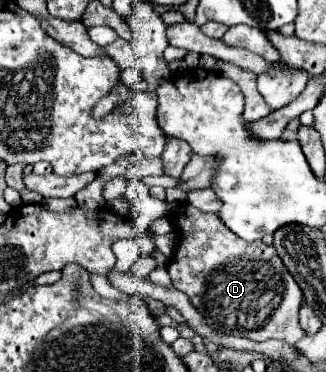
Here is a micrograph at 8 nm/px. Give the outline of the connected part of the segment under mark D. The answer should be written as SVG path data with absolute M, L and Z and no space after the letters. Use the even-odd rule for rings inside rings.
M188 203L181 204L179 212L172 218L176 228L181 229L182 237L177 237L180 244L177 244L173 261L167 265L167 273L173 287L183 291L205 319L211 319L207 325L219 333L235 333L237 337L247 337L251 341L283 339L287 343L297 343L305 335L299 327L303 293L291 273L287 273L283 261L279 261L273 245L265 245L263 241L247 243L241 237L235 237L235 233L231 233L231 229L219 221L217 214L200 212ZM185 249L199 249L199 255L185 255Z

